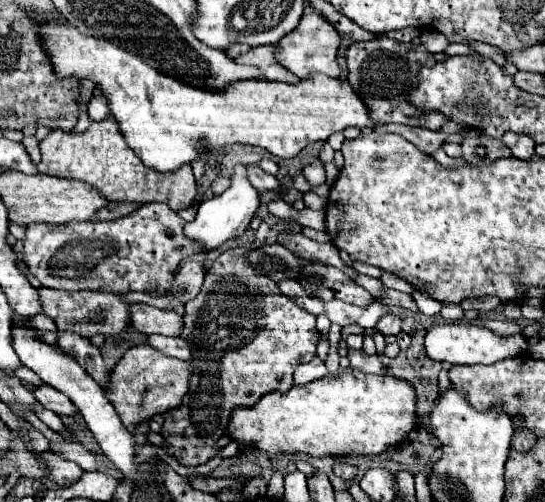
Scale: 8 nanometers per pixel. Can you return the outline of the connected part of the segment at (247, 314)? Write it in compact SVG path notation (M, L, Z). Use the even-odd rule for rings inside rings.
M252 243L224 251L214 261L212 269L206 273L200 293L186 303L184 331L180 337L190 341L190 347L194 349L190 365L196 373L192 373L190 389L182 405L172 411L166 411L162 423L162 435L172 447L172 455L186 467L198 467L218 457L222 449L216 449L214 441L218 441L226 433L232 411L236 407L256 405L266 393L286 393L294 385L294 367L300 363L308 363L316 355L316 343L320 339L320 333L316 329L316 317L294 305L294 301L290 301L282 293L278 293L274 281L270 281L268 277L258 277L254 269L250 269L246 261L246 253L250 249L254 249Z

